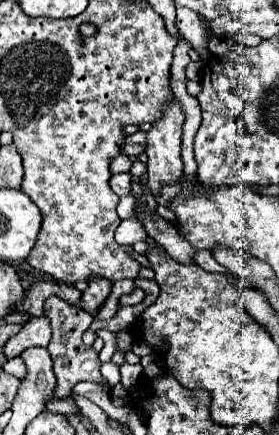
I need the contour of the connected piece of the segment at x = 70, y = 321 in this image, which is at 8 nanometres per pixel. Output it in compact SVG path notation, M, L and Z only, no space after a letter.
M50 296L44 304L44 316L50 320L52 326L52 342L48 344L48 352L52 356L54 362L54 374L56 374L56 388L54 388L54 398L64 400L71 396L71 390L80 382L80 380L92 380L92 382L100 382L106 388L110 388L104 378L100 376L100 360L98 360L98 352L94 352L92 346L86 346L82 342L82 334L90 328L92 324L92 316L76 306L66 304L64 300L60 300L58 296Z

